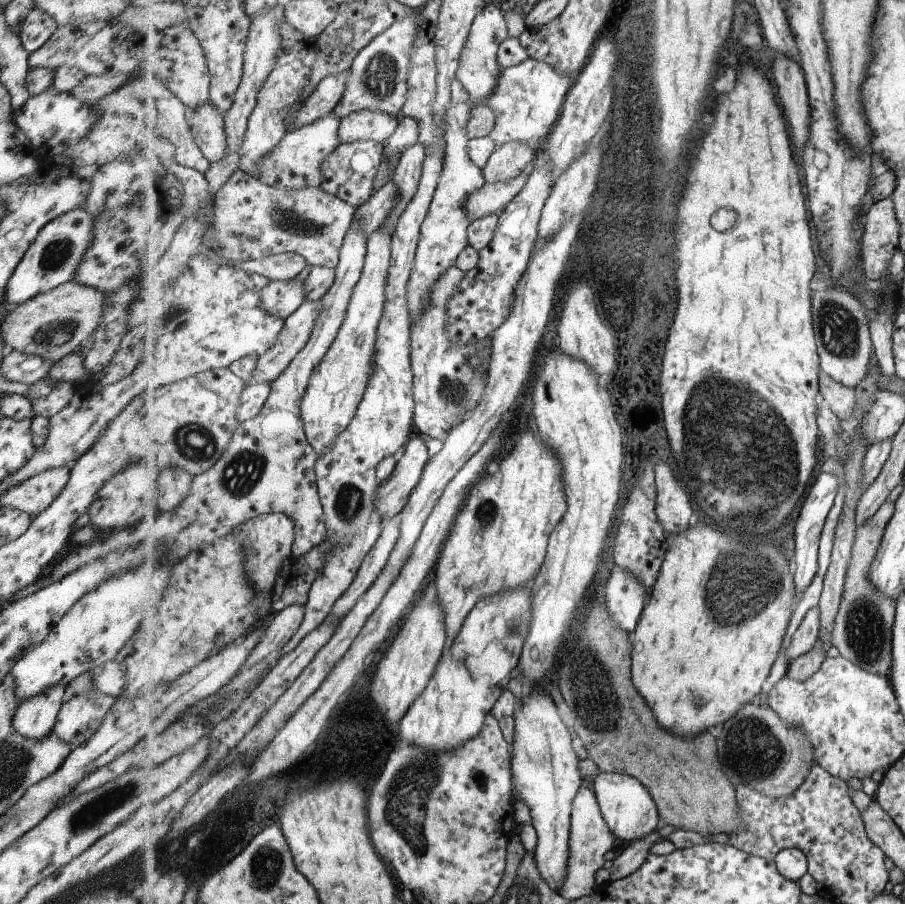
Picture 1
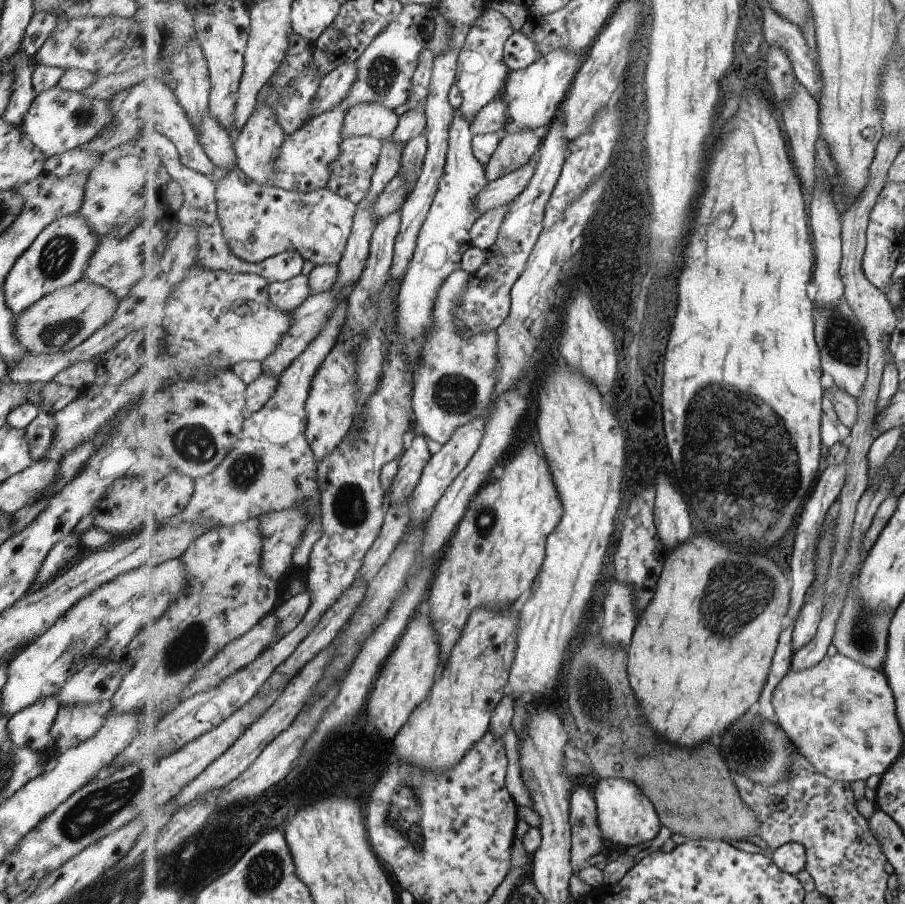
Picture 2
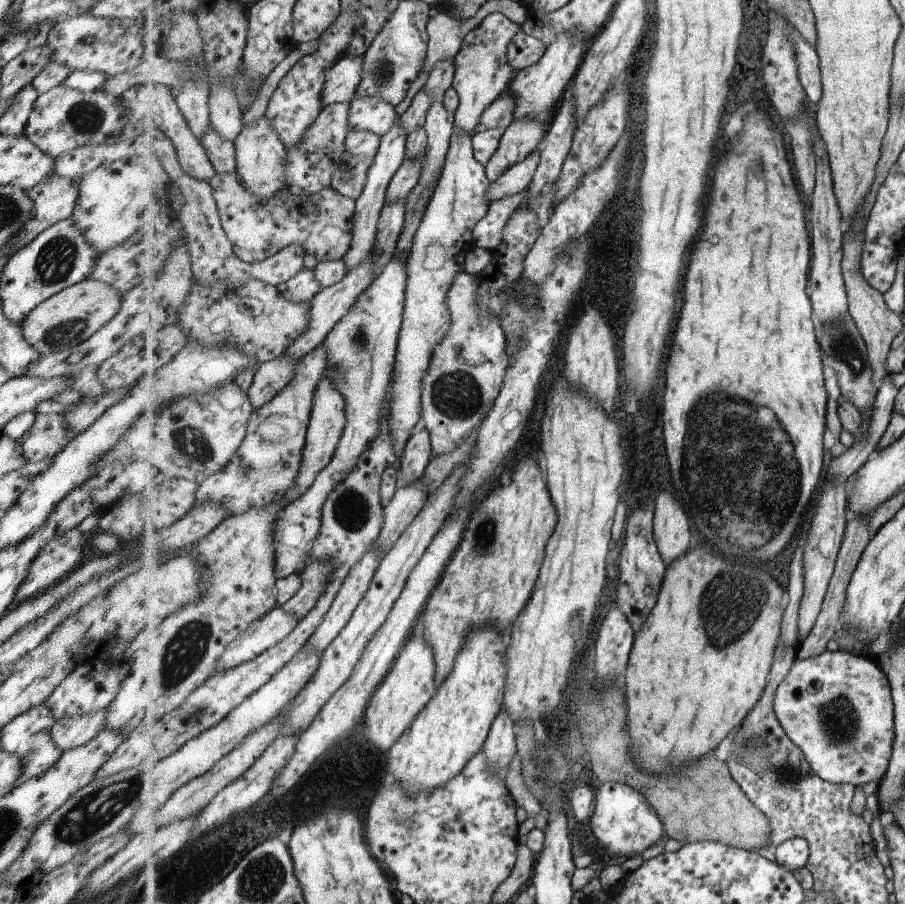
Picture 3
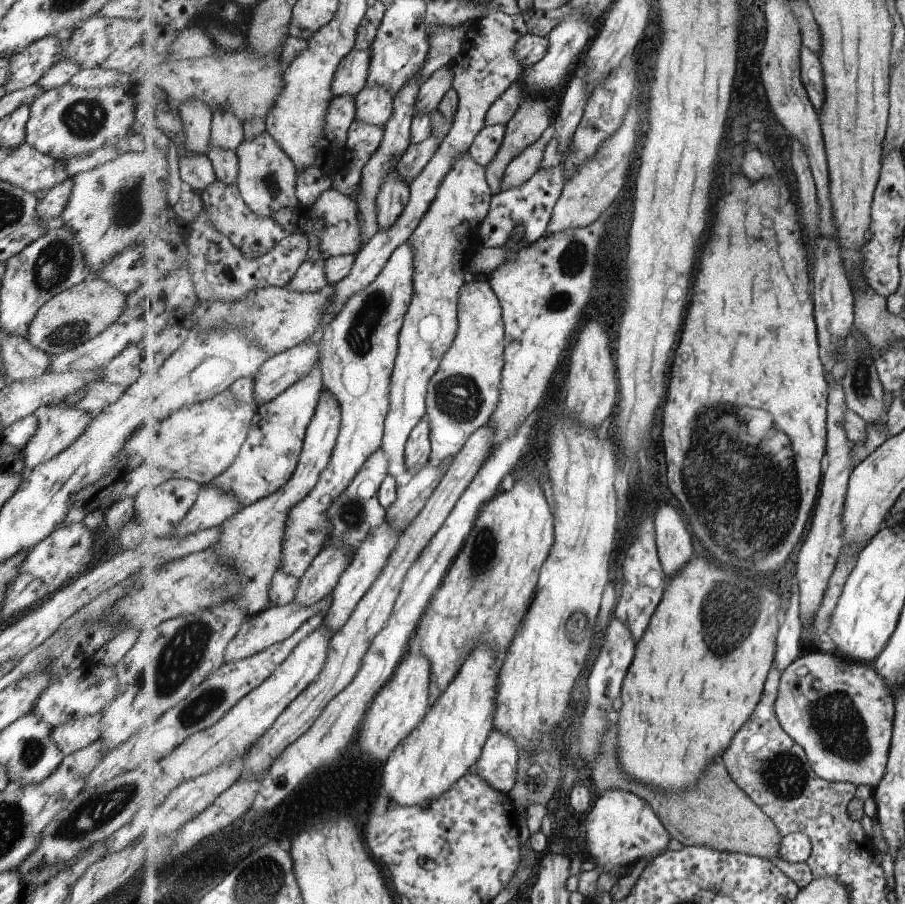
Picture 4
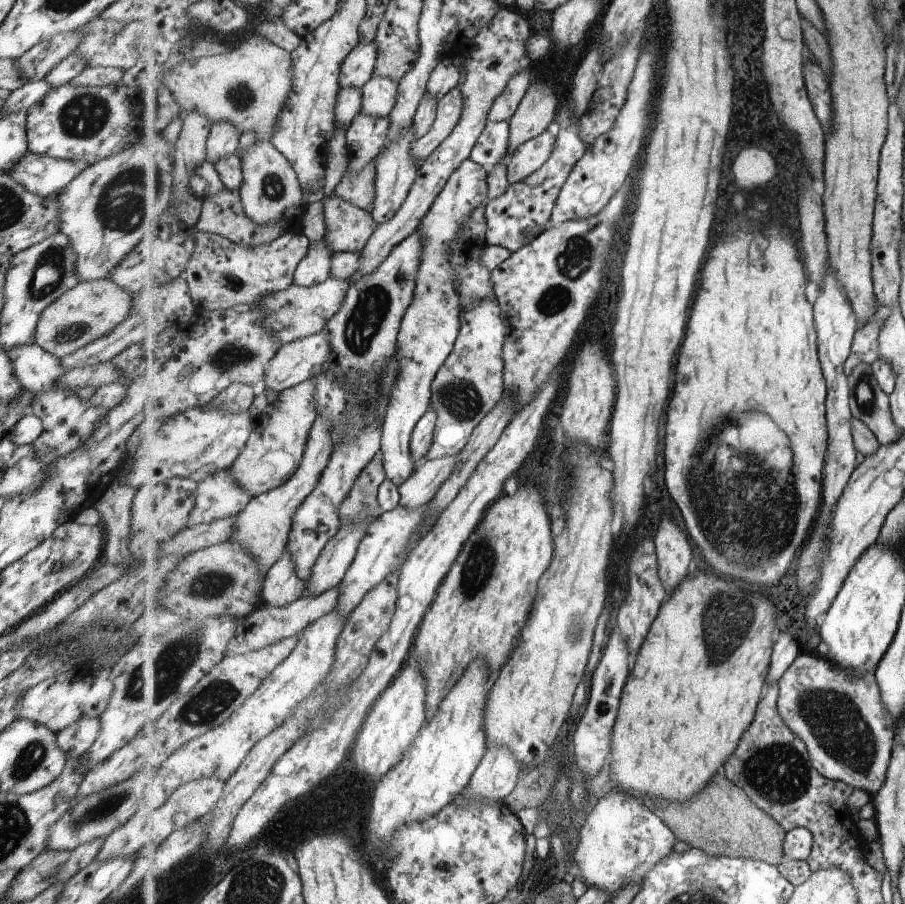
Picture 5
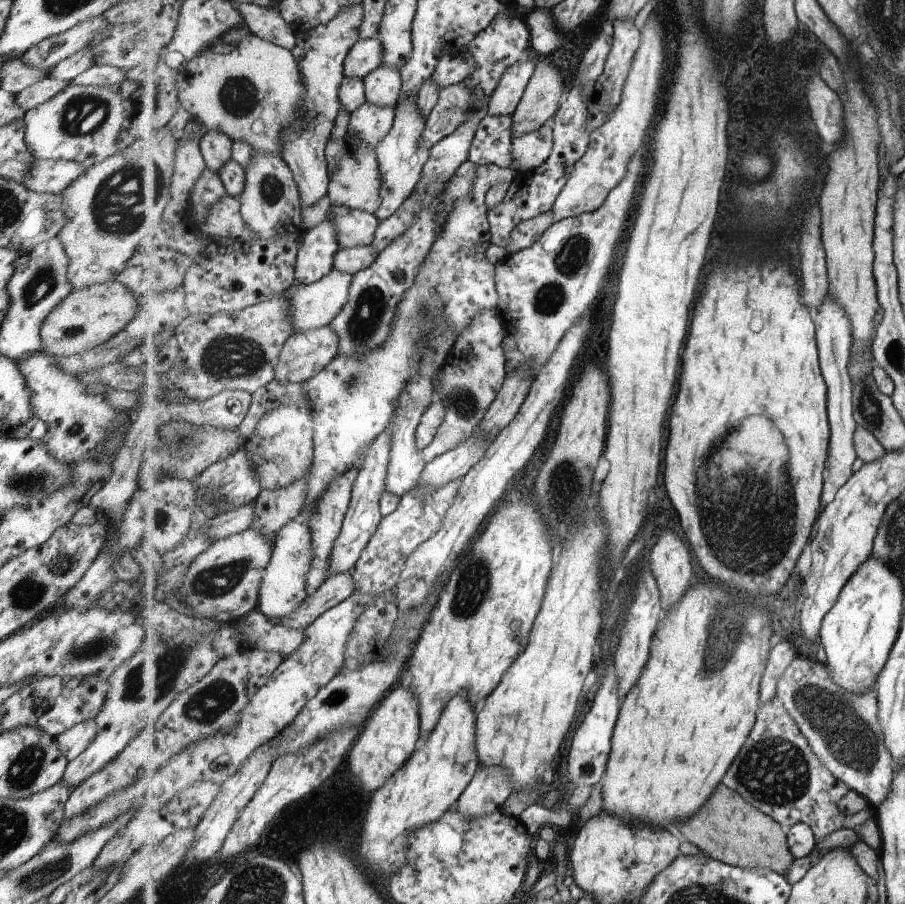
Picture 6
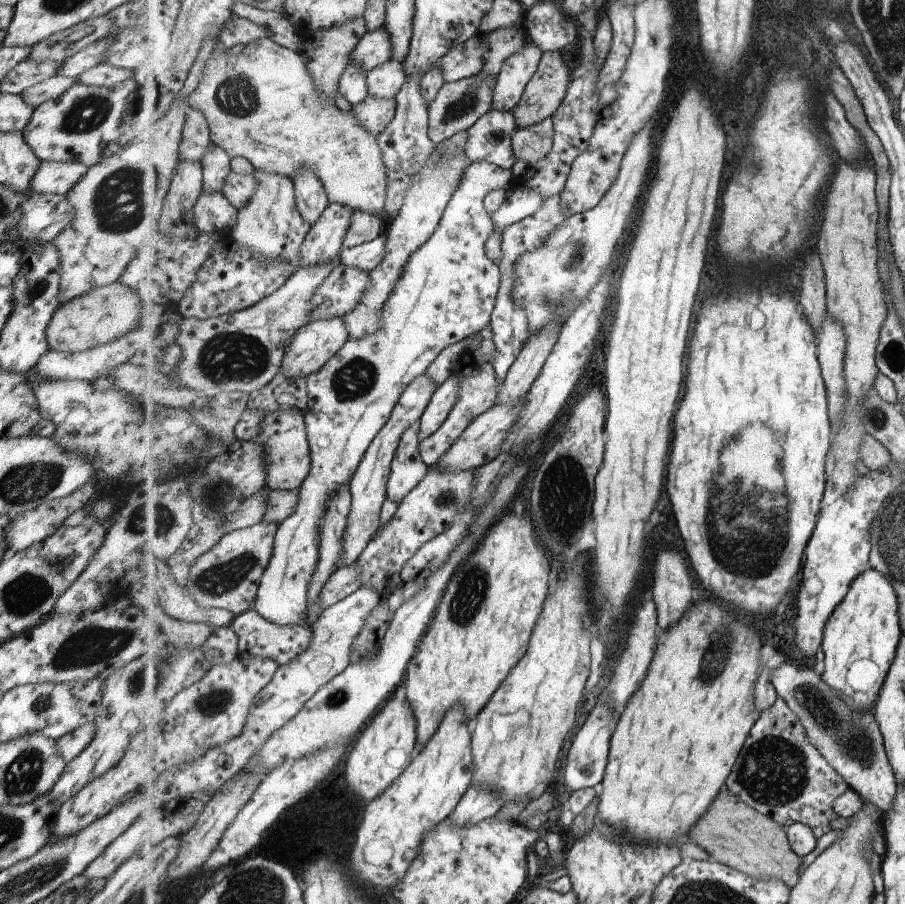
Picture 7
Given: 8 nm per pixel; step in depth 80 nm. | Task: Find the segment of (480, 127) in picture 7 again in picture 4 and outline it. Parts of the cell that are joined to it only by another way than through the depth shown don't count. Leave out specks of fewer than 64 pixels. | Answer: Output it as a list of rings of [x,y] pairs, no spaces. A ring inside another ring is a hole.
[[[485,125],[468,152],[479,164],[488,165],[496,158],[508,128],[505,125]]]

